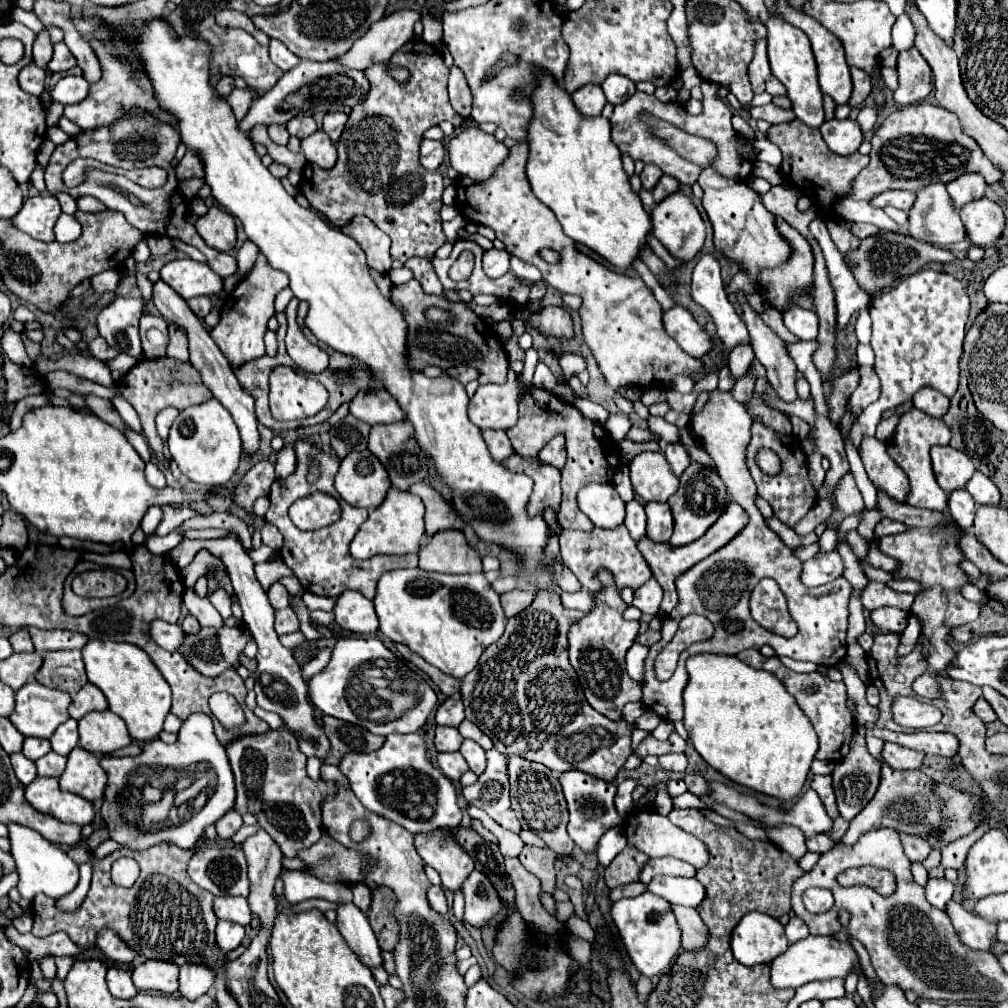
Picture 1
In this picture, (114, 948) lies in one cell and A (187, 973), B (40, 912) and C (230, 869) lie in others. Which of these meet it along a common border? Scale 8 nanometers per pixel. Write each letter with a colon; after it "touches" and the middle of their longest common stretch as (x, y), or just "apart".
A: apart
B: touches (119, 937)
C: apart

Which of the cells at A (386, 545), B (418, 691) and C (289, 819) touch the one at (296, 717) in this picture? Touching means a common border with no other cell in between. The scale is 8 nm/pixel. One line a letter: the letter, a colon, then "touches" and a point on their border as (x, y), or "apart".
A: apart
B: touches (310, 699)
C: touches (297, 743)

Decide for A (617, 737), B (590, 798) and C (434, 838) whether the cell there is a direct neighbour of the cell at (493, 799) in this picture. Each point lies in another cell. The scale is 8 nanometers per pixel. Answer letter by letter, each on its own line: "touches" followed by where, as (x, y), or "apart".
A: touches (500, 751)
B: apart
C: apart

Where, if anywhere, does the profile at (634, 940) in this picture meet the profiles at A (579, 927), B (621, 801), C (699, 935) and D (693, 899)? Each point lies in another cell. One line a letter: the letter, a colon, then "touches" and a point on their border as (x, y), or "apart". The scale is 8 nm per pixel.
A: apart
B: apart
C: touches (678, 924)
D: touches (660, 896)

